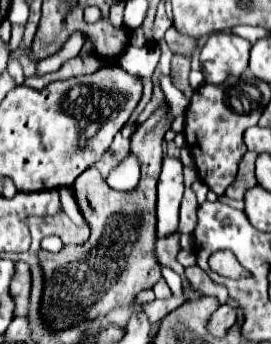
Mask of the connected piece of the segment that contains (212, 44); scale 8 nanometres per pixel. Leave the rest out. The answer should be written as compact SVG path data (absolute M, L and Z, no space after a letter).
M226 31L212 33L200 51L200 63L206 81L220 85L230 73L242 75L248 69L250 47L252 43L238 35Z

